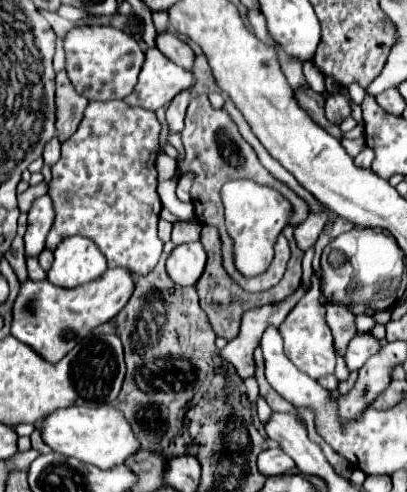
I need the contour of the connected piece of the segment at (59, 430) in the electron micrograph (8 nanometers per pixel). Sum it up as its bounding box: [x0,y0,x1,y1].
[40,404,142,468]

